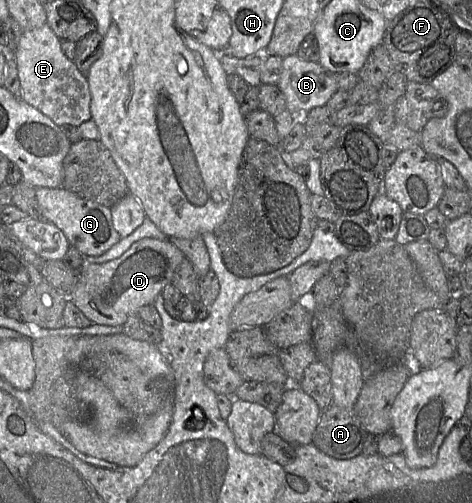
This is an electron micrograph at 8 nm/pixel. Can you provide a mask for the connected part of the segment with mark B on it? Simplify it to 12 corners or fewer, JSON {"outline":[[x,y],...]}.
{"outline":[[296,54],[284,57],[277,86],[301,116],[326,105],[336,74]]}

